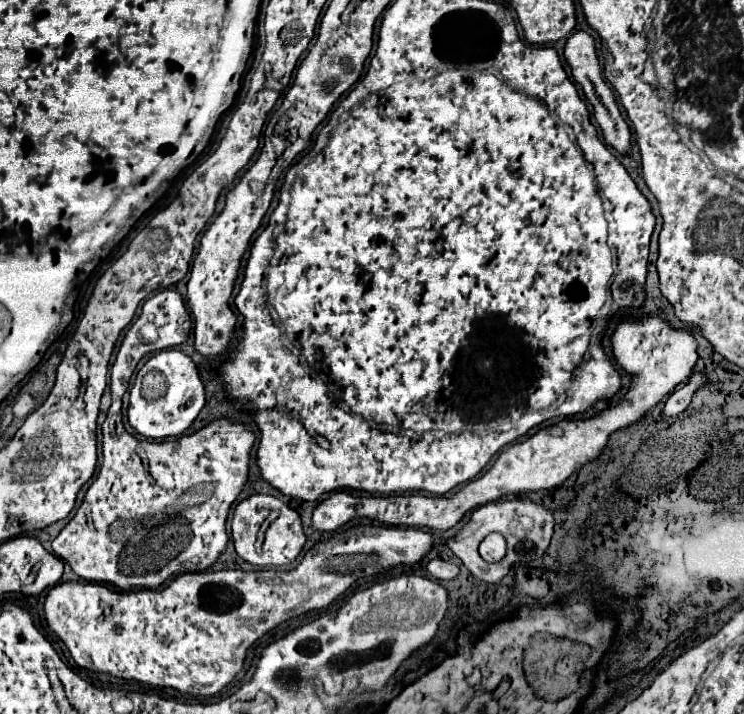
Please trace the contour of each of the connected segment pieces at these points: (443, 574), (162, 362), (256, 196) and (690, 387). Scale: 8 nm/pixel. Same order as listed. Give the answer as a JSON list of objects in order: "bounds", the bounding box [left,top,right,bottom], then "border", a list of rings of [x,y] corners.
[{"bounds":[427,559,459,579],"border":[[[433,559],[433,561],[429,561],[427,571],[435,579],[453,579],[459,573],[459,567],[455,563],[449,563],[449,561],[443,561],[443,559]]]},{"bounds":[127,349,205,441],"border":[[[165,349],[153,355],[137,373],[127,409],[129,425],[151,441],[163,441],[183,435],[205,405],[205,391],[197,367],[179,349]]]},{"bounds":[187,119,277,357],"border":[[[271,119],[271,131],[267,127],[265,143],[257,161],[243,173],[239,183],[228,192],[224,210],[205,229],[199,243],[199,251],[193,259],[191,277],[187,285],[187,299],[195,315],[195,347],[201,355],[207,355],[207,357],[225,353],[229,339],[235,331],[235,314],[229,308],[229,297],[239,273],[239,261],[243,253],[247,251],[251,235],[259,229],[261,219],[265,217],[273,199],[275,181],[271,179],[271,171],[277,163],[277,153],[275,153],[275,145],[271,137],[275,133],[275,127],[277,123],[273,125],[273,119]]]},{"bounds":[663,373,705,417],"border":[[[695,373],[685,387],[681,387],[681,389],[677,389],[677,391],[673,391],[673,393],[669,395],[669,399],[667,399],[665,405],[663,405],[663,415],[665,415],[665,417],[673,417],[673,415],[683,413],[683,411],[689,407],[691,395],[695,393],[695,389],[697,389],[699,385],[703,385],[703,383],[705,383],[705,377],[703,377],[701,373]]]}]

